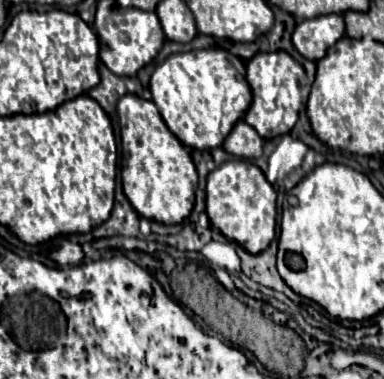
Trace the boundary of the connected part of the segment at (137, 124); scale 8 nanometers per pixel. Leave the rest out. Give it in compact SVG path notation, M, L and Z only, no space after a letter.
M122 96L118 102L118 118L122 128L122 188L132 208L160 224L184 222L194 206L198 174L190 152L168 130L158 108L150 100L138 96Z

